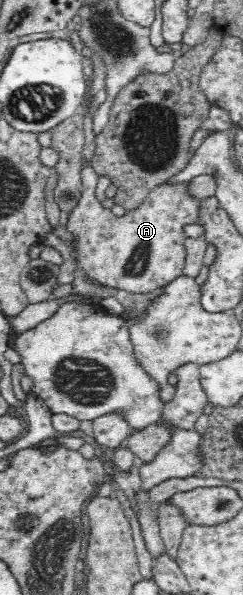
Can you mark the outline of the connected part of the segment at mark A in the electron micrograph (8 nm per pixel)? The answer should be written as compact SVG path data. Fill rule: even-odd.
M91 167L81 169L82 197L72 214L69 214L67 231L72 233L77 244L77 258L79 267L86 273L86 277L101 286L123 289L130 293L148 293L156 288L165 286L177 277L184 276L187 249L184 233L186 225L198 223L201 200L192 196L190 185L192 181L166 183L151 189L144 201L132 211L126 212L122 217L116 217L111 209L104 207L94 194L98 185L98 175Z

